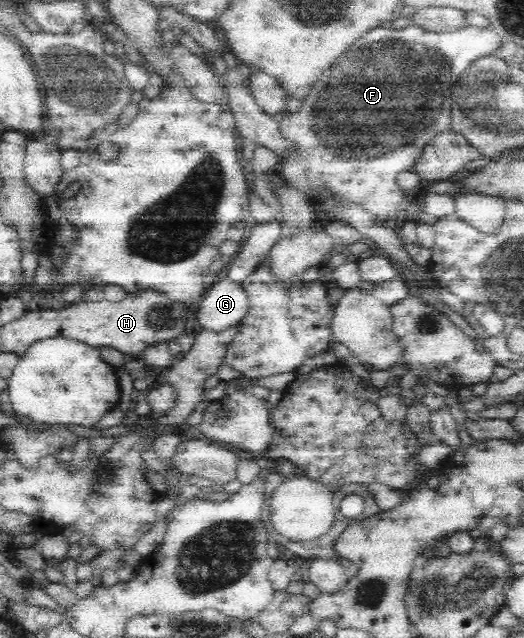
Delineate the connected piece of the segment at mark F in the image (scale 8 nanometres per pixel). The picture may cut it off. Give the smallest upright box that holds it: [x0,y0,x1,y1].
[279,24,502,224]

